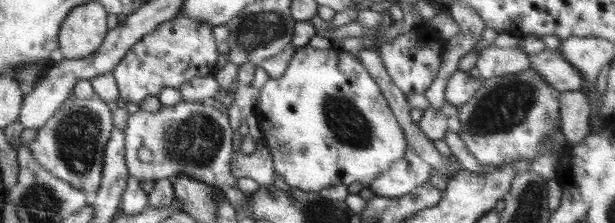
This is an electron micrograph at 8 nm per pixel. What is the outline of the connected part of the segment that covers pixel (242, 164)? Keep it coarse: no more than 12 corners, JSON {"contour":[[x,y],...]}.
{"contour":[[262,142],[250,155],[232,151],[236,179],[275,188],[272,156]]}

